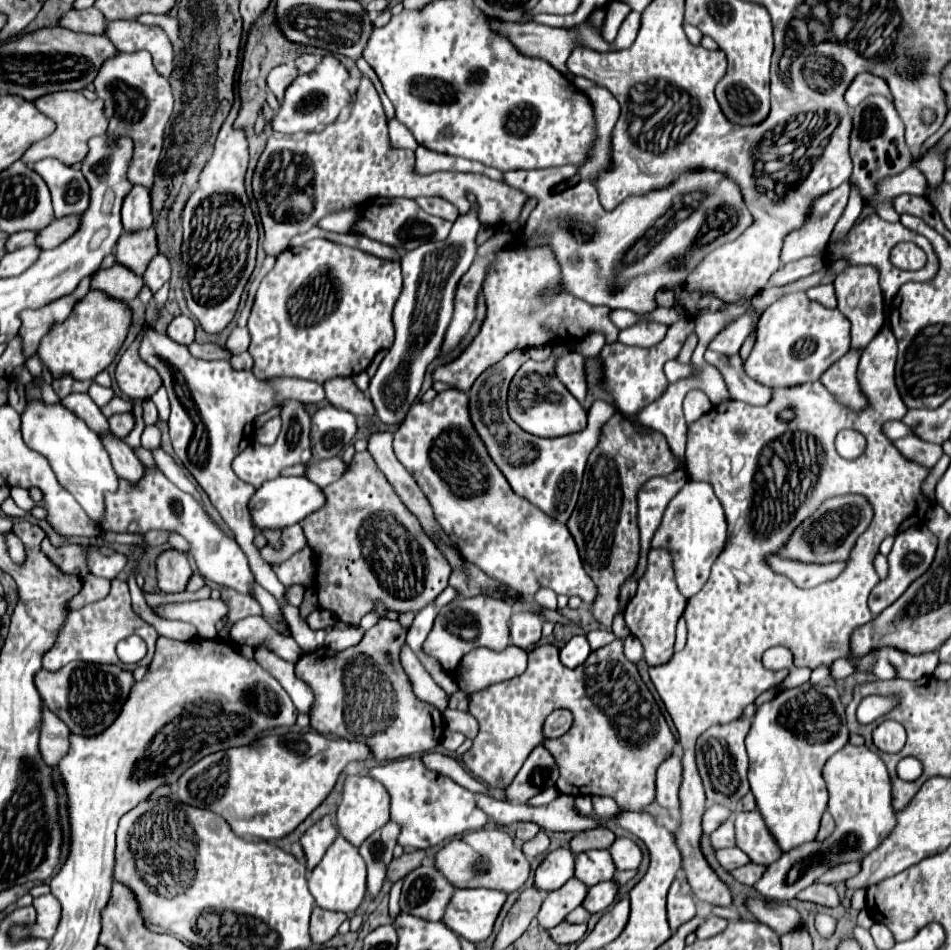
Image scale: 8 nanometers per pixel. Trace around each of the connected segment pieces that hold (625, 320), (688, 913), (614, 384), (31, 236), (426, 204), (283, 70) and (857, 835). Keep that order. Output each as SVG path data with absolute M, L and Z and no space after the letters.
M612 310L610 313L611 321L619 328L625 329L640 322L641 318L629 310Z
M673 881L667 897L667 919L669 919L671 931L675 931L681 923L689 921L693 915L695 915L695 903L691 895L681 891L679 881Z
M685 317L677 323L673 323L665 335L665 339L649 349L641 349L641 347L625 347L619 341L613 345L605 345L601 351L601 359L605 365L605 387L611 391L615 405L619 407L619 411L629 419L629 423L633 427L637 427L639 433L645 433L647 427L637 421L639 411L643 411L647 405L651 405L653 401L657 401L665 389L667 389L667 377L663 373L663 365L669 359L675 359L677 353L681 351L683 343L687 341L687 337L695 331L695 319Z
M19 231L19 233L13 233L13 235L9 237L7 249L9 249L9 251L15 251L15 249L21 249L21 247L33 245L35 239L37 239L37 231Z
M419 197L417 198L417 203L419 203L419 207L425 213L435 215L435 217L441 217L441 219L447 219L450 222L455 222L459 216L458 209L453 203L449 203L449 201L445 201L445 199L439 197Z
M279 65L279 67L275 67L275 69L269 73L269 77L267 77L267 87L271 89L271 93L273 93L279 101L283 101L285 89L289 87L289 83L295 81L297 75L299 75L299 73L297 73L295 67Z
M845 745L837 751L825 765L823 779L829 789L829 807L827 811L835 819L835 831L823 843L803 843L787 853L783 853L775 863L771 863L757 881L755 889L771 901L789 901L797 897L799 891L813 885L817 877L827 873L829 869L849 863L861 861L865 853L871 853L881 845L881 841L895 829L897 817L891 805L891 779L885 763L877 753L863 747Z

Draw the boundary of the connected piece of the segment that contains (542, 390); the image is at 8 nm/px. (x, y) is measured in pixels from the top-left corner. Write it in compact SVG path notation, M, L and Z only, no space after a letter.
M555 347L547 361L525 361L509 387L509 413L513 421L527 433L539 437L561 437L575 431L581 431L587 425L587 411L579 405L575 397L561 385L555 375L557 357L561 357L561 349Z

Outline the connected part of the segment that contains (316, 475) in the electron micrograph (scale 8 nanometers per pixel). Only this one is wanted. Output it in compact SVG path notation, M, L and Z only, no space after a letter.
M339 455L333 459L327 459L327 461L309 461L307 463L307 477L311 481L317 481L317 485L323 485L323 487L341 479L341 475L345 475L347 471L349 471L349 465Z

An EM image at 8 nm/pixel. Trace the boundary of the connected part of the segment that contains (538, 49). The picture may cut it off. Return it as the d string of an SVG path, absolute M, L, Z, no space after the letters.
M589 19L577 25L577 27L571 27L571 29L555 29L555 27L545 27L545 25L539 25L539 23L531 23L531 25L505 25L505 33L509 35L509 39L515 45L519 45L521 53L533 55L533 57L541 57L541 59L549 61L553 67L555 67L555 59L557 57L569 57L575 47L595 47L597 53L609 53L612 50L612 45L607 43L597 33Z

